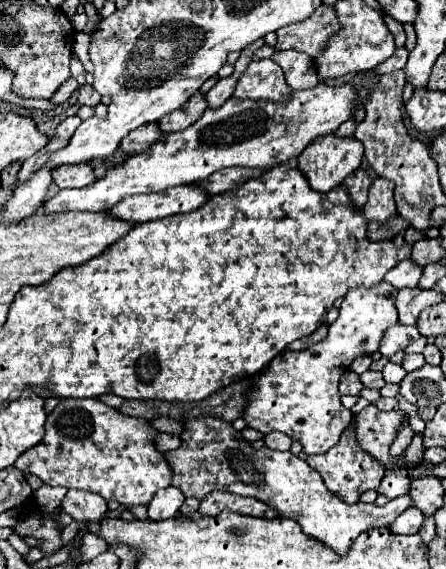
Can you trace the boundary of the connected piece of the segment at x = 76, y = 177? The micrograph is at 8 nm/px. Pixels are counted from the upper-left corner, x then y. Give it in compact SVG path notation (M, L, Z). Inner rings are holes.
M89 164L75 166L59 166L53 172L53 182L59 188L83 188L95 180L93 168Z

